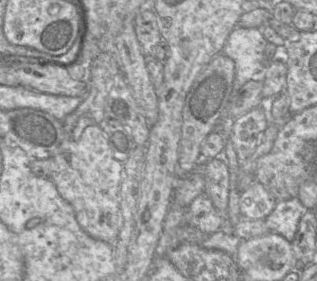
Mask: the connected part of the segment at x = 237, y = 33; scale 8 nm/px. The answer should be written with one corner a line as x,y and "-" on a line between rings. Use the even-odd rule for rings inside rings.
236,26
229,34
222,53
235,63
233,92
238,91
254,74
265,71
268,64
264,51
268,41
258,28

